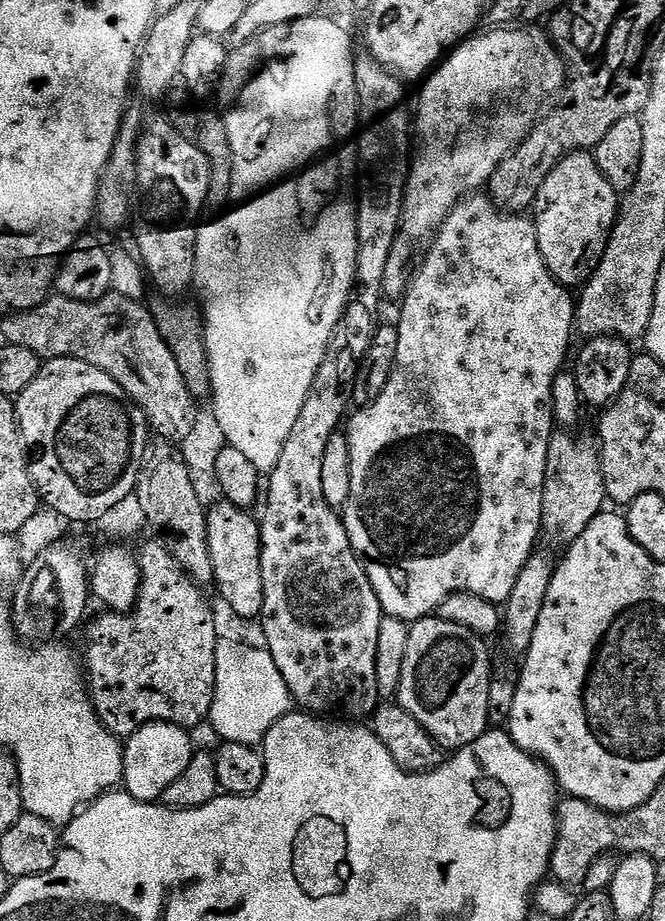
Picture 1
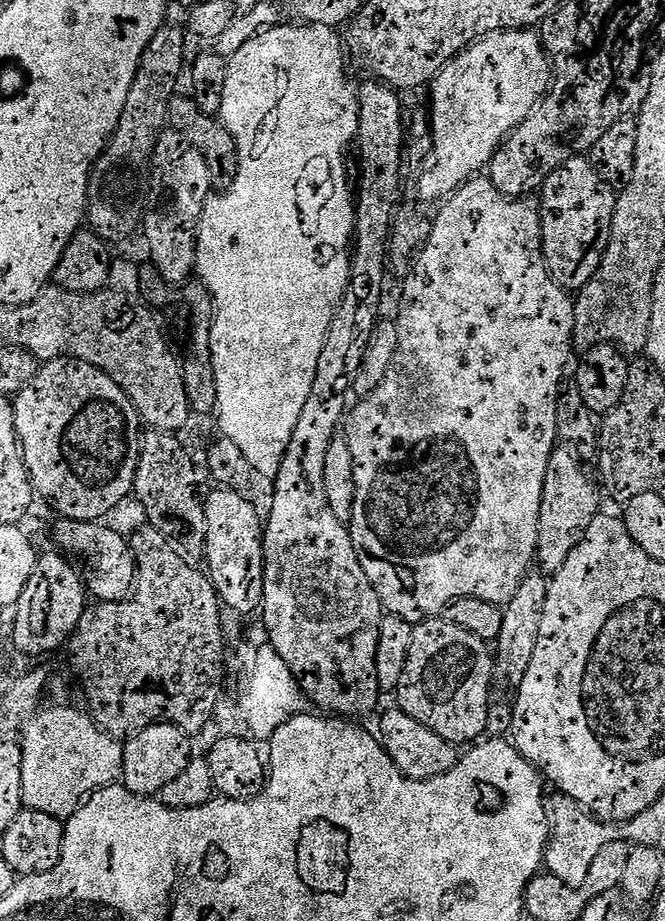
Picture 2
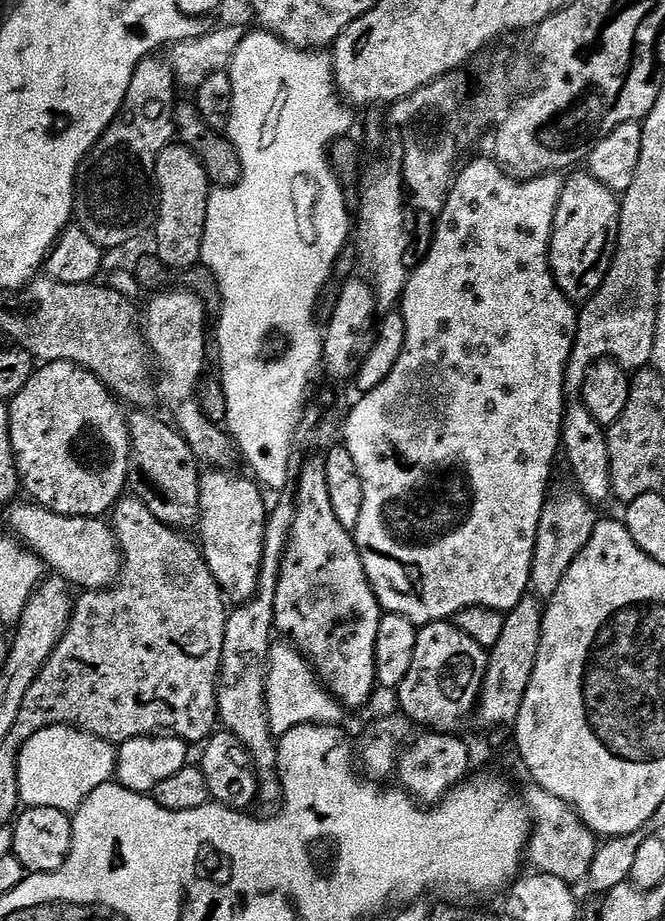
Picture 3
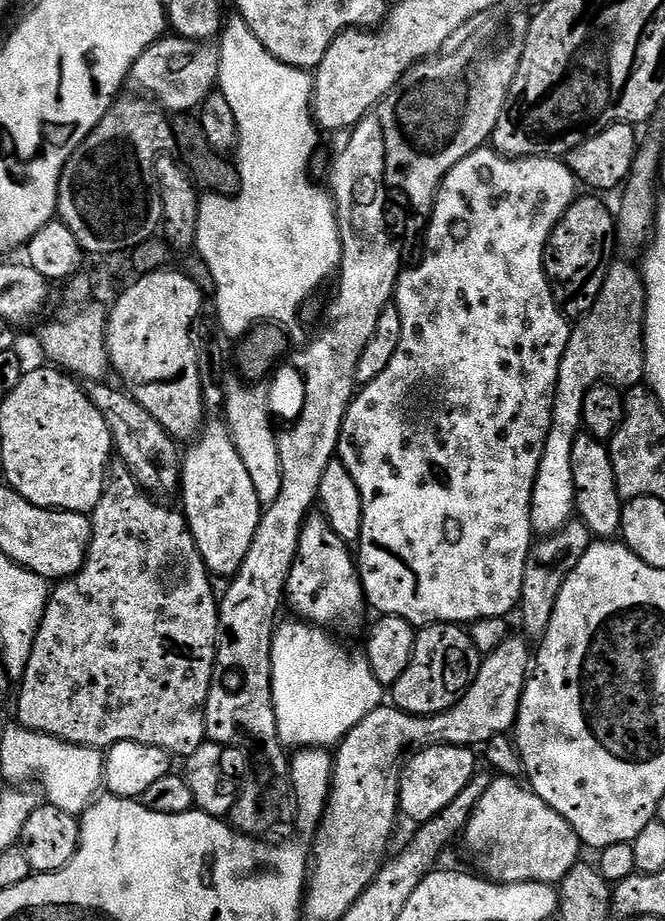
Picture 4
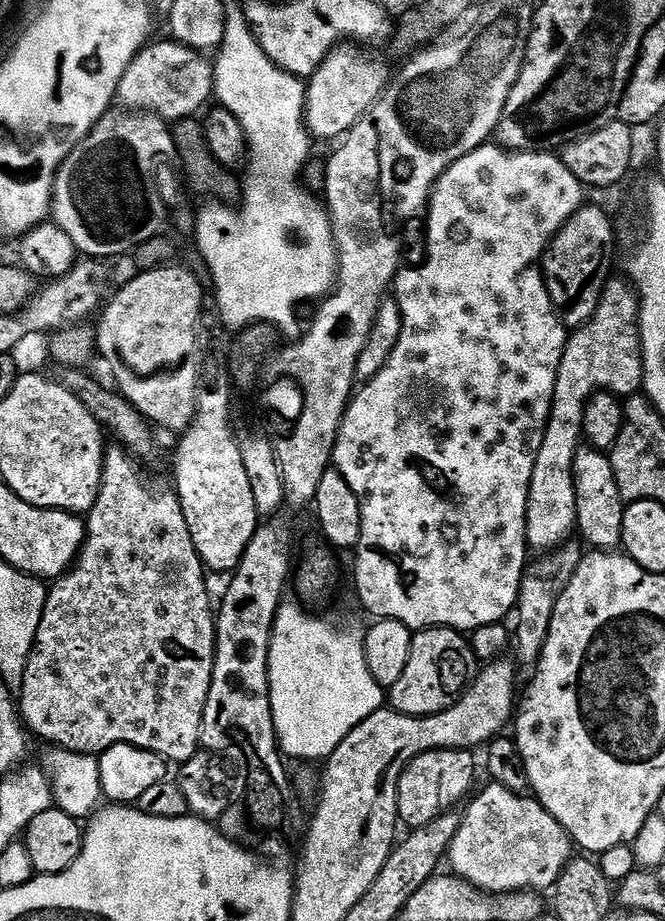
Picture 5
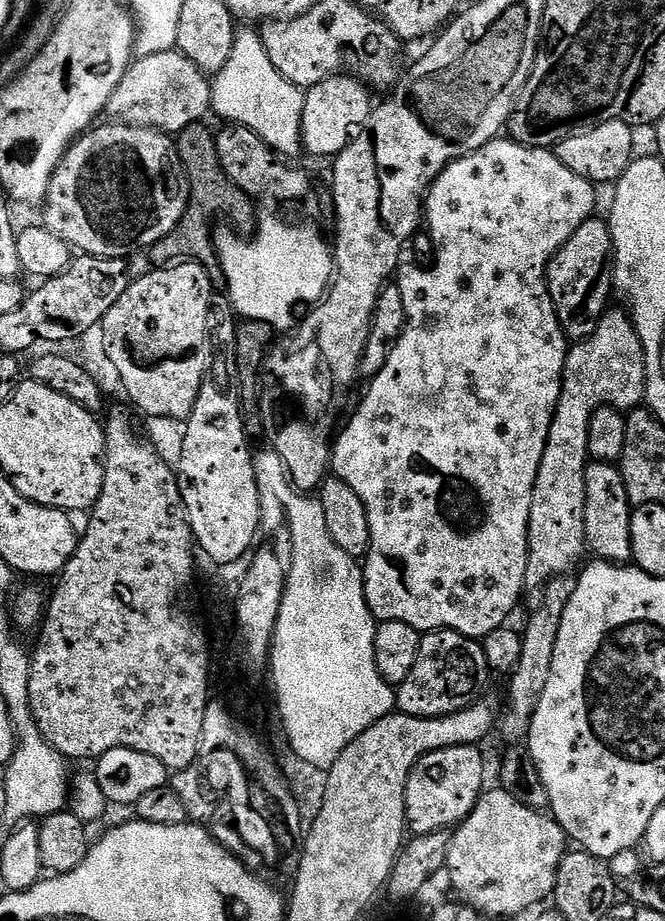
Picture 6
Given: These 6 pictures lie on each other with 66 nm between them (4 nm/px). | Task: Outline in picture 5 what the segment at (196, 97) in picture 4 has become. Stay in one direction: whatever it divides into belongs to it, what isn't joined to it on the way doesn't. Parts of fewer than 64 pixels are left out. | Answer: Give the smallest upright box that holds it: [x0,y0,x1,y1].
[119,38,214,122]

